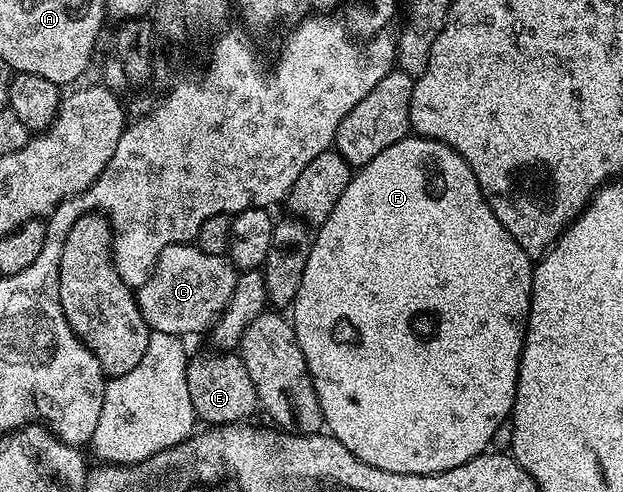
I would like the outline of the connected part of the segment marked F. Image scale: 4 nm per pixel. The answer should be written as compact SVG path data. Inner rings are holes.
M408 134L396 142L396 146L388 146L388 150L376 154L372 162L351 175L332 214L317 225L310 242L308 262L304 265L304 278L300 278L300 290L292 305L294 333L310 371L329 435L348 446L360 462L396 474L436 476L482 455L491 447L493 434L500 424L509 421L514 411L518 367L526 341L526 319L532 307L533 277L532 257L514 241L508 230L504 230L504 226L500 226L500 218L492 214L492 206L488 206L480 182L476 182L476 174L472 174L468 162L464 162L456 150L439 140Z

